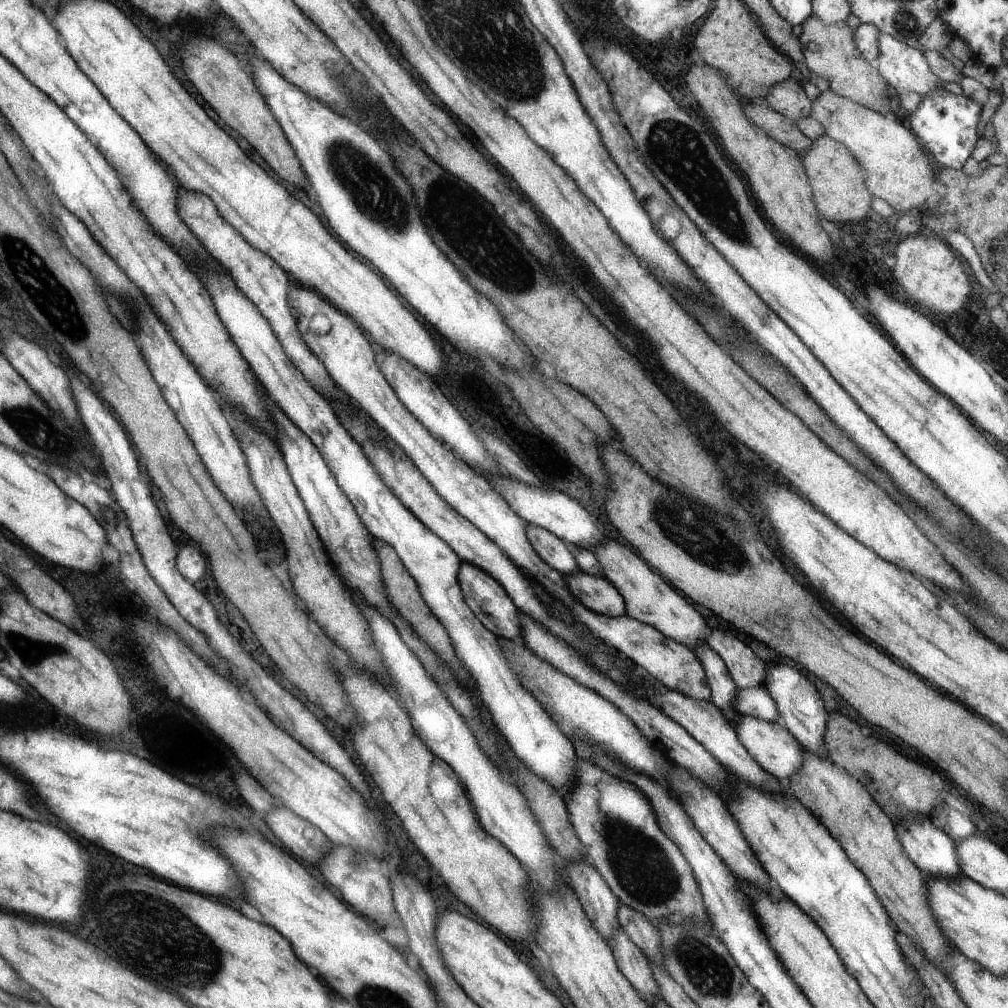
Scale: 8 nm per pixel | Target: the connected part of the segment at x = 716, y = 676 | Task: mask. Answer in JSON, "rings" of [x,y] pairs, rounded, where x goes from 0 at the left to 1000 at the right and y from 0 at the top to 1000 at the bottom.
{"rings":[[[701,638],[688,642],[688,647],[694,654],[699,665],[705,683],[705,695],[726,716],[728,711],[734,709],[725,702],[732,687],[731,679],[724,671],[716,653]]]}

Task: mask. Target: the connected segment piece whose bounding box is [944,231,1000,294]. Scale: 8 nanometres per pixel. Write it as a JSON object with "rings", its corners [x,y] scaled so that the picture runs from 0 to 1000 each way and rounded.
{"rings":[[[946,229],[940,230],[937,235],[937,238],[938,238],[939,241],[950,250],[950,252],[959,257],[970,279],[977,286],[980,286],[982,292],[992,290],[990,284],[988,284],[978,272],[978,268],[976,268],[974,264],[973,256],[967,243],[957,232],[951,229]]]}

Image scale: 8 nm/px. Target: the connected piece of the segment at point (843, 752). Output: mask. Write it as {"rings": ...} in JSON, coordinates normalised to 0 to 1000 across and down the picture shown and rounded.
{"rings":[[[825,706],[820,712],[816,738],[820,742],[820,750],[859,781],[885,815],[893,809],[903,807],[913,807],[924,812],[925,803],[935,798],[933,784],[937,782],[937,774],[927,764],[901,754],[867,730],[855,730],[853,720],[843,712]]]}

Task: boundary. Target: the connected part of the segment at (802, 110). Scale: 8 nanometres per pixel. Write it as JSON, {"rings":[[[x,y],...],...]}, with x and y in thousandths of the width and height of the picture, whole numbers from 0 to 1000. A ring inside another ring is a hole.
{"rings":[[[788,77],[766,85],[760,98],[770,111],[789,121],[805,113],[805,99],[798,92],[797,84]]]}

